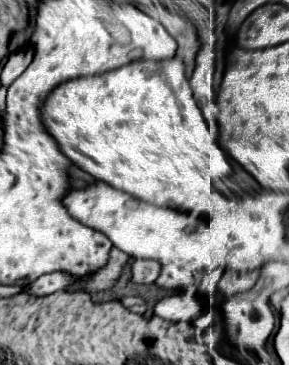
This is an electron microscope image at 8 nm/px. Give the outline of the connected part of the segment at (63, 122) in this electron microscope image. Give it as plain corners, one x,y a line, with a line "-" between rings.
178,57
166,61
150,61
144,67
146,71
142,71
146,75
138,75
140,63
130,63
130,75
128,65
120,69
120,73
108,71
102,75
78,77
56,85
40,109
44,127
56,139
62,155
66,155
70,163
90,173
94,179
114,185
116,189
158,207
170,207
184,213
194,211
194,199
186,199
186,191
204,191
206,183
232,177
234,171
220,145
216,145
202,109
192,97
192,89
184,77
184,63

